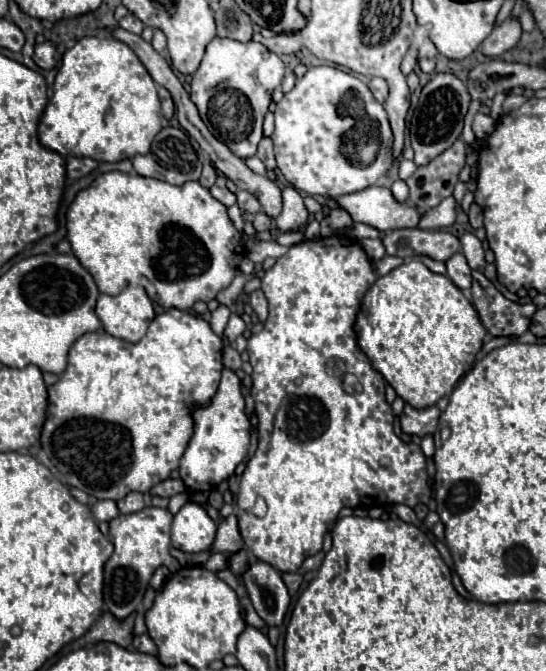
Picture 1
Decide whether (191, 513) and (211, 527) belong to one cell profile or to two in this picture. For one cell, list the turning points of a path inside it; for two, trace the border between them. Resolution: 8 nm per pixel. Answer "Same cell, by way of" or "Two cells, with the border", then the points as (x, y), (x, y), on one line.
Same cell, by way of (201, 518)

